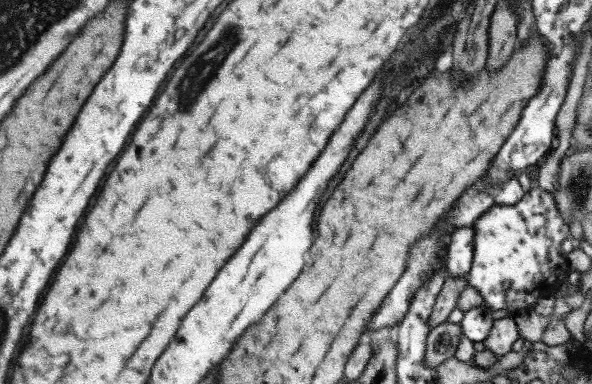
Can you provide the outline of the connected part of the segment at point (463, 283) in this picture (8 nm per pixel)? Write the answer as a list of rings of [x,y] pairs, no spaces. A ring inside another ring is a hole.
[[[446,274],[442,287],[437,293],[429,321],[427,321],[429,330],[447,320],[447,315],[456,306],[460,291],[468,285],[466,279],[466,277],[453,278],[451,275]]]

